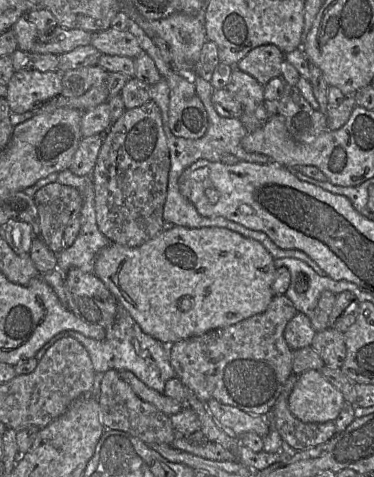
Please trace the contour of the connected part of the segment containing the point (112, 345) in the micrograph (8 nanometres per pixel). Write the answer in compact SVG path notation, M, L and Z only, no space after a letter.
M119 304L113 325L105 330L106 336L103 340L89 338L73 330L61 333L62 337L73 337L84 346L97 373L104 373L110 369L130 371L149 388L163 393L166 382L176 377L170 363L169 346L146 334Z

